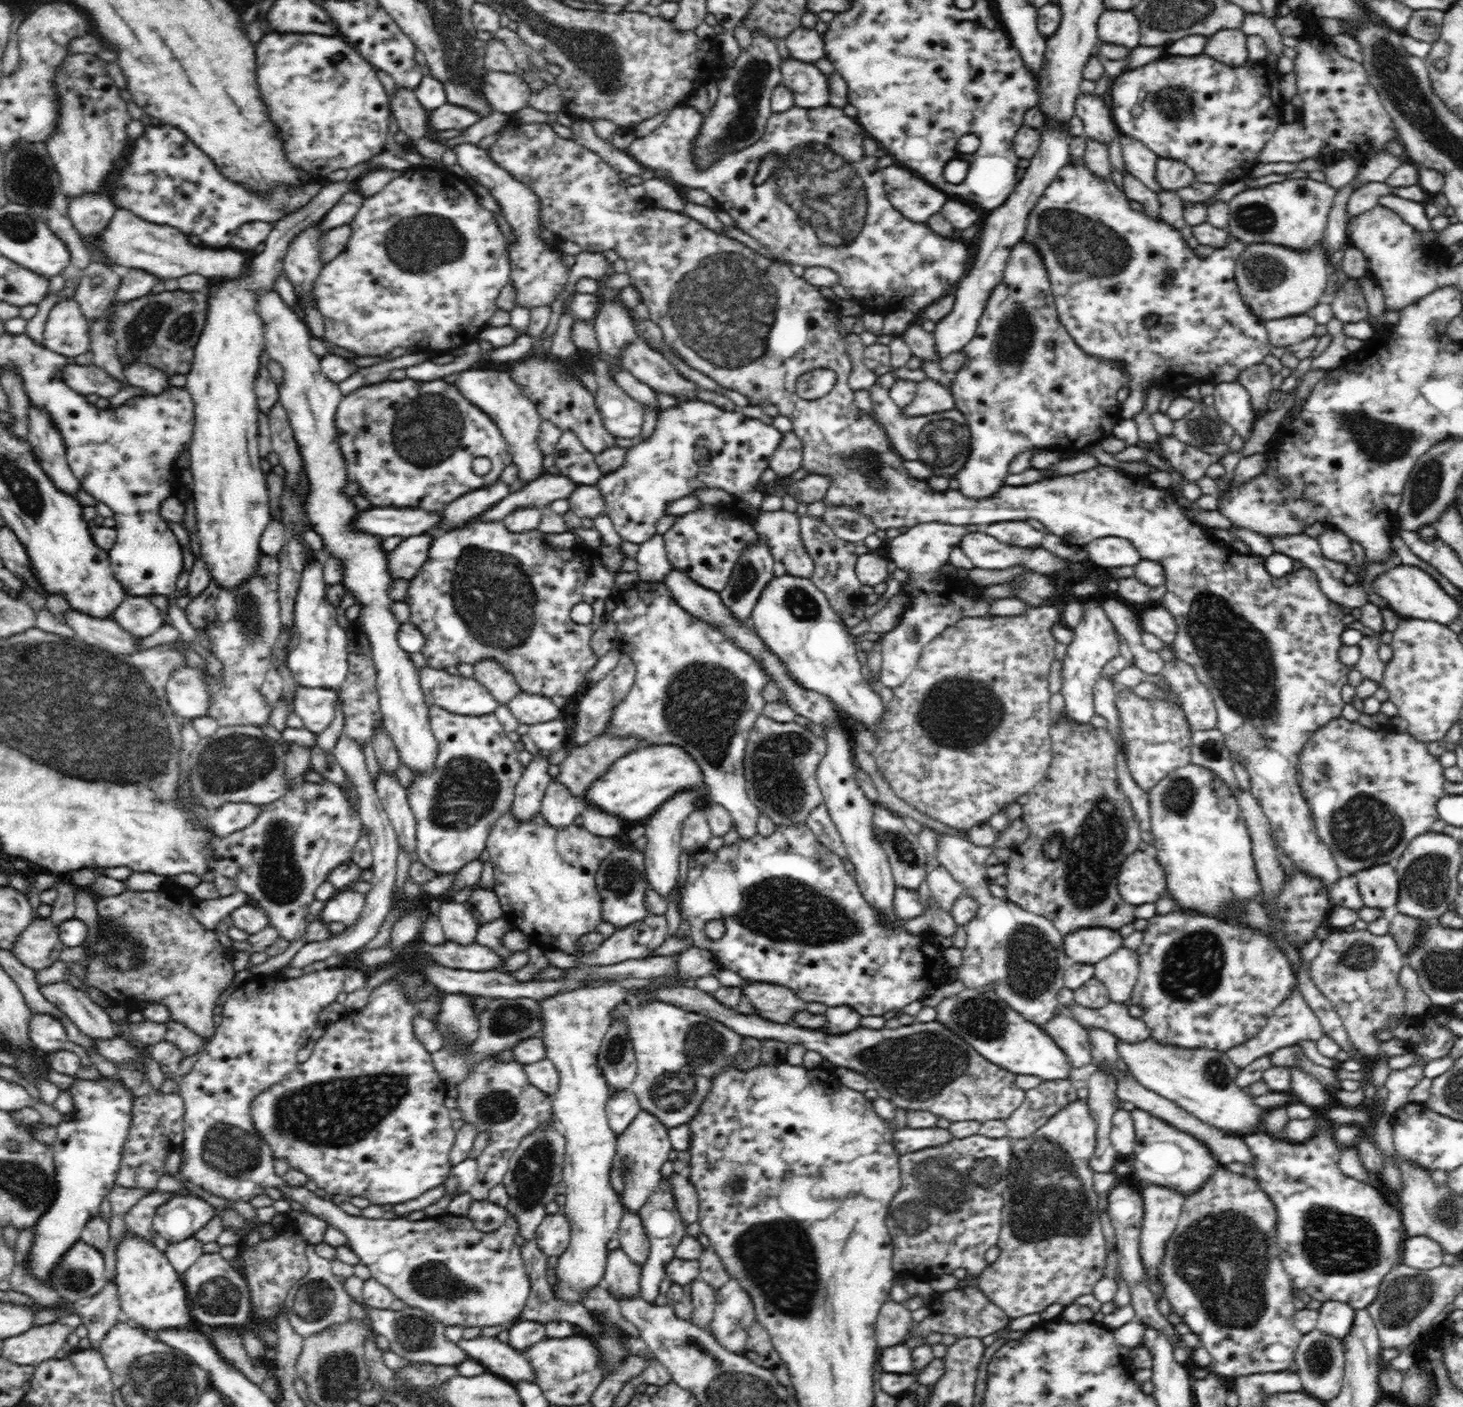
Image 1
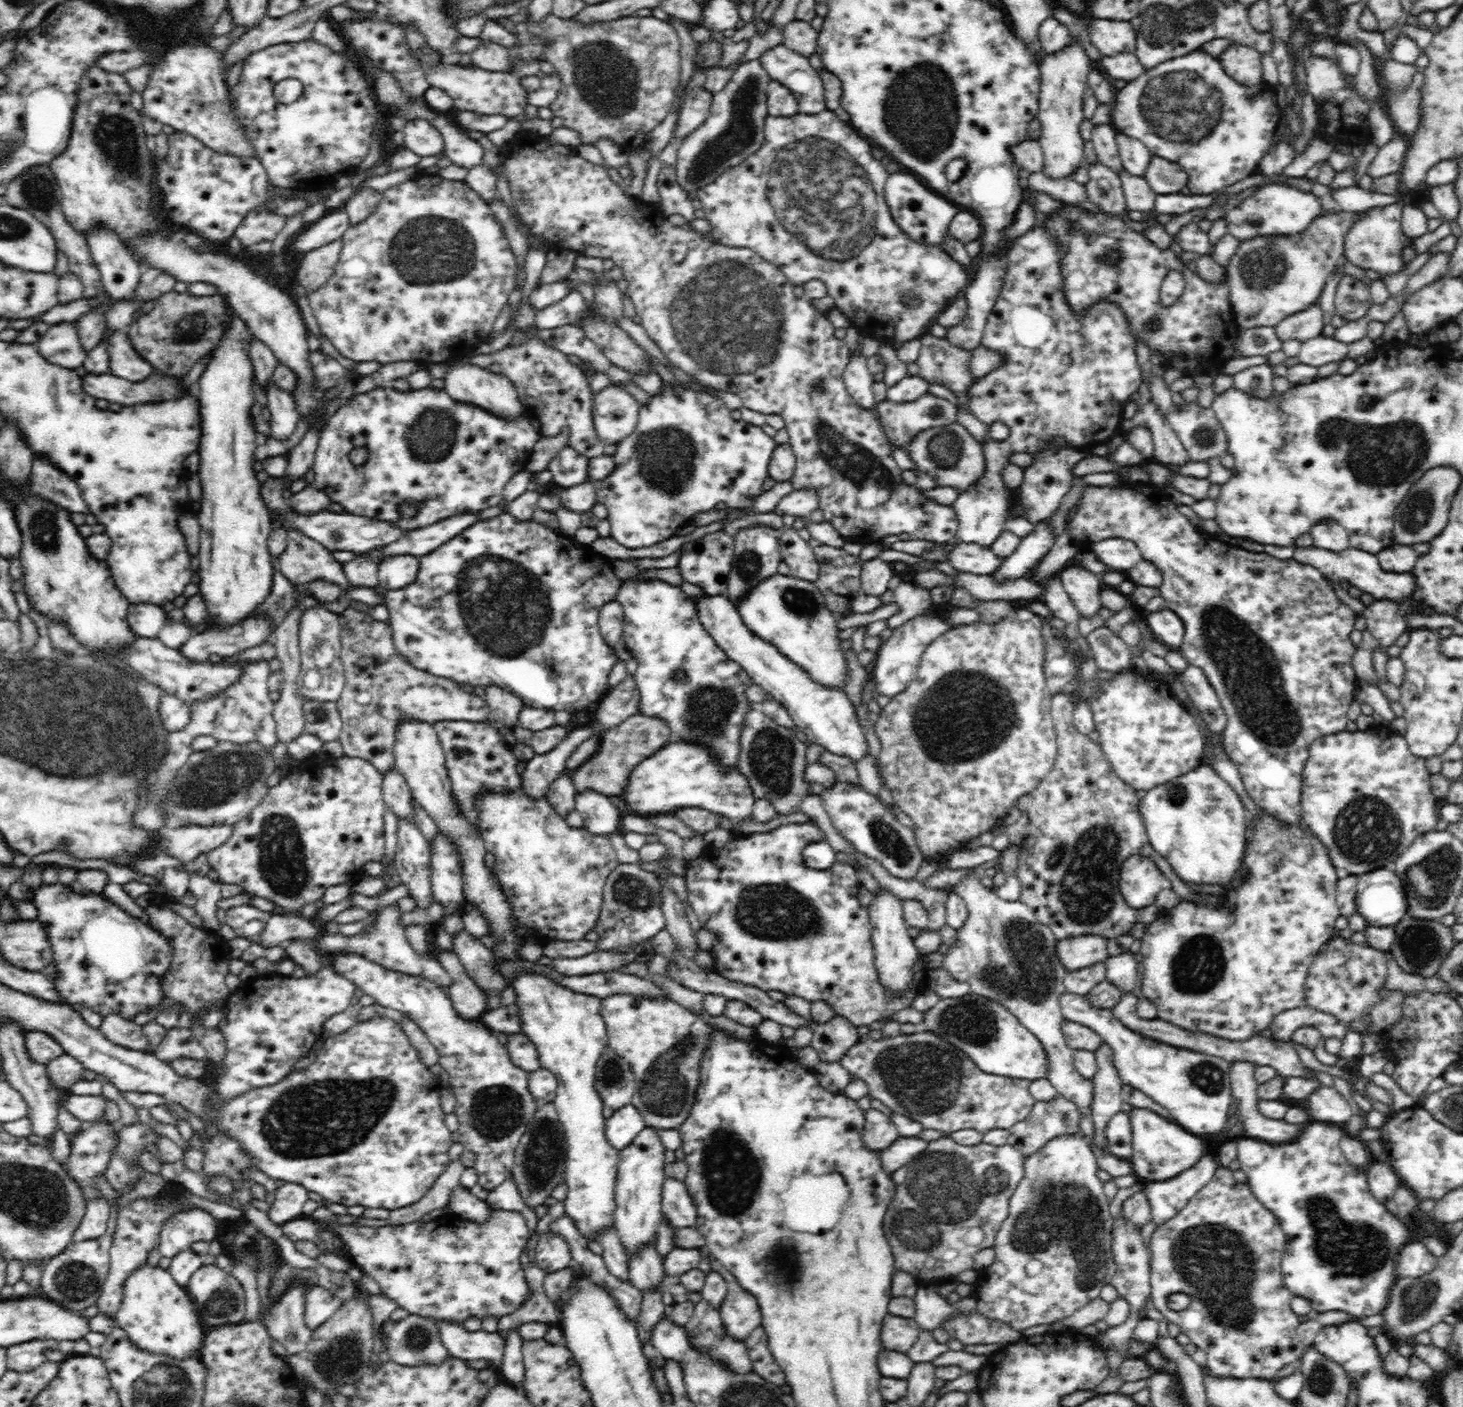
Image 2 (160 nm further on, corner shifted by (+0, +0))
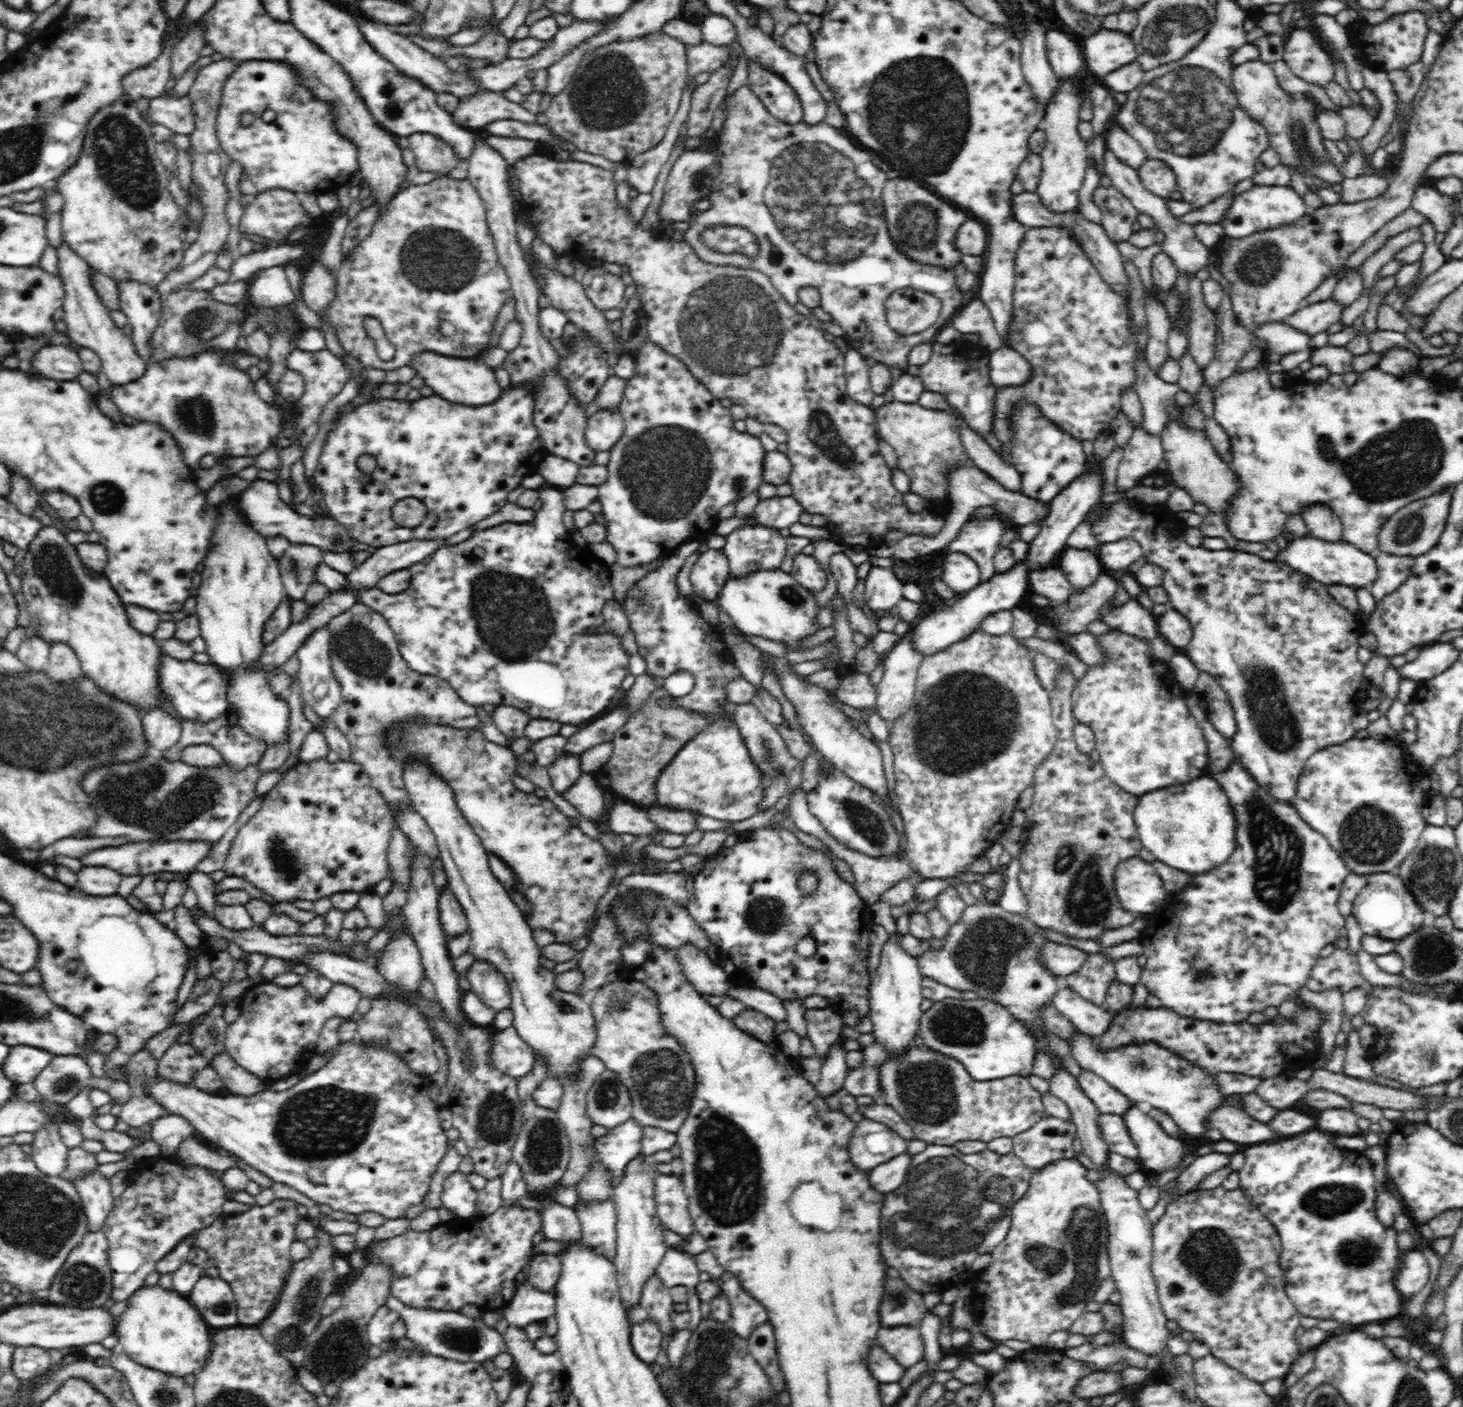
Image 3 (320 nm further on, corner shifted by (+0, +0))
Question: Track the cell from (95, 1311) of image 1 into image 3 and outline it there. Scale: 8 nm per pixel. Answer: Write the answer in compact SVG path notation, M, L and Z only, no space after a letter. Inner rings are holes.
M143 1158L123 1174L128 1188L120 1197L115 1198L114 1208L110 1210L109 1218L106 1218L100 1230L109 1243L109 1265L112 1269L110 1298L115 1302L130 1298L142 1286L148 1274L155 1270L158 1260L166 1257L187 1237L212 1225L223 1215L223 1205L228 1198L221 1175L217 1173L198 1165L184 1165L177 1160L170 1163Z

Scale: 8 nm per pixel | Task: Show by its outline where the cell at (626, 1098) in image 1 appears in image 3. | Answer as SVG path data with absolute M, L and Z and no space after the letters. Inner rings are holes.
M633 1118L596 1139L598 1159L613 1175L624 1172L628 1162L640 1154L642 1126Z

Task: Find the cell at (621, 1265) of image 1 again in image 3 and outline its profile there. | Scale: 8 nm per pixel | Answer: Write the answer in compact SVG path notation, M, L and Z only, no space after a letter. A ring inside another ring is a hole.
M578 1203L574 1210L577 1210L581 1224L581 1241L613 1262L617 1246L617 1218L613 1203L595 1203L593 1207Z

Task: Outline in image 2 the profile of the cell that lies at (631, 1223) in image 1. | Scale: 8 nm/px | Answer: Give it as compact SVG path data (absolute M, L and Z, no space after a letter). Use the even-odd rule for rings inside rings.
M645 1245L638 1253L627 1257L629 1266L629 1282L641 1292L656 1290L664 1280L663 1258L655 1247Z

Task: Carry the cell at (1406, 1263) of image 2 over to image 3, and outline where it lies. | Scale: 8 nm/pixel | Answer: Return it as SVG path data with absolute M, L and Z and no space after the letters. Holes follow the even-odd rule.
M1418 1249L1404 1253L1394 1279L1401 1296L1418 1294L1428 1284L1428 1280L1430 1280L1430 1267L1424 1254Z

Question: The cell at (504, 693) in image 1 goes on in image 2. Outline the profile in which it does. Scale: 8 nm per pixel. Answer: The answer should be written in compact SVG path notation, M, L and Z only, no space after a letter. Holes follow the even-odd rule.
M486 686L485 700L490 708L488 718L509 730L519 726L519 714L523 710L522 700L499 686Z

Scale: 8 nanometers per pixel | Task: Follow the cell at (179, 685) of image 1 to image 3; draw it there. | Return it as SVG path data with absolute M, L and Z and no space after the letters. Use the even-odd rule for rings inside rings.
M153 709L145 714L146 736L152 751L163 753L174 746L182 735L182 724L162 709Z

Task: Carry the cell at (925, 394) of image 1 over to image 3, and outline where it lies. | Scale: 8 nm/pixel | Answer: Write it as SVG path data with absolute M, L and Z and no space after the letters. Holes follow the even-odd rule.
M891 401L883 406L874 409L877 422L877 431L879 438L892 446L894 452L898 455L898 466L902 472L905 472L910 479L910 493L914 493L925 498L929 505L927 508L937 510L937 514L947 514L950 511L951 497L948 490L948 477L946 470L952 470L956 466L966 466L969 456L962 439L960 439L960 429L956 424L956 417L945 410L934 410L927 408L920 403L904 403Z

